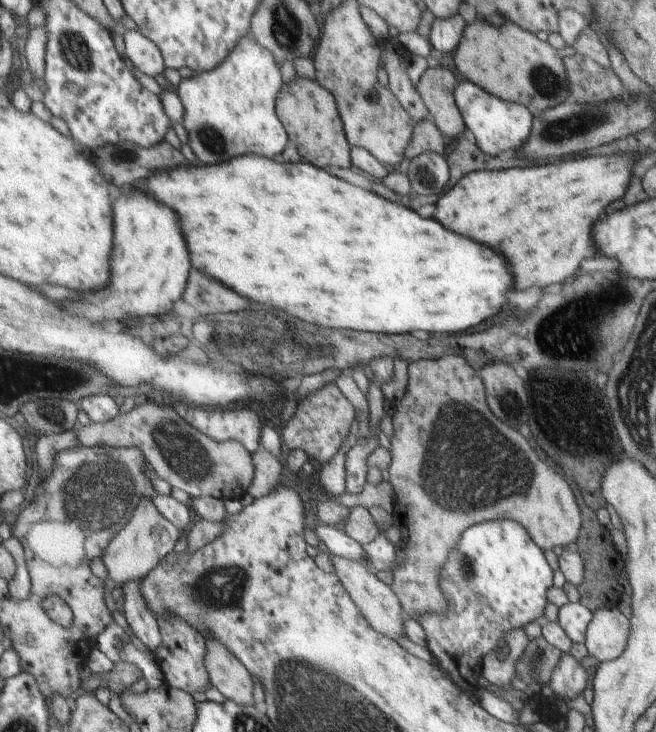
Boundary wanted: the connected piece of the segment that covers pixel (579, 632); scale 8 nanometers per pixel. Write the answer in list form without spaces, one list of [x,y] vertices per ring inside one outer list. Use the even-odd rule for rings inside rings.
[[[567,602],[558,608],[557,623],[571,643],[584,643],[586,627],[591,621],[591,612],[585,605]]]

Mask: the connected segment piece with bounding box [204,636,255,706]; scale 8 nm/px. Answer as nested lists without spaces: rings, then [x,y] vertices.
[[[219,638],[205,639],[205,668],[210,684],[226,699],[242,706],[255,706],[252,696],[254,682],[239,660],[223,647]]]

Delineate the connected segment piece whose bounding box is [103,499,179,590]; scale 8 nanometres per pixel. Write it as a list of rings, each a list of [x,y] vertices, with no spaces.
[[[144,499],[135,510],[130,523],[114,537],[103,554],[108,578],[120,589],[128,583],[145,579],[175,548],[179,530],[155,507],[153,499]]]

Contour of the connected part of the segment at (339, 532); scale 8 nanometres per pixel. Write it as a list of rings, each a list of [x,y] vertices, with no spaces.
[[[321,523],[320,526],[314,528],[313,533],[321,547],[329,554],[364,564],[364,553],[360,548],[360,544],[349,538],[340,525],[333,526]]]

